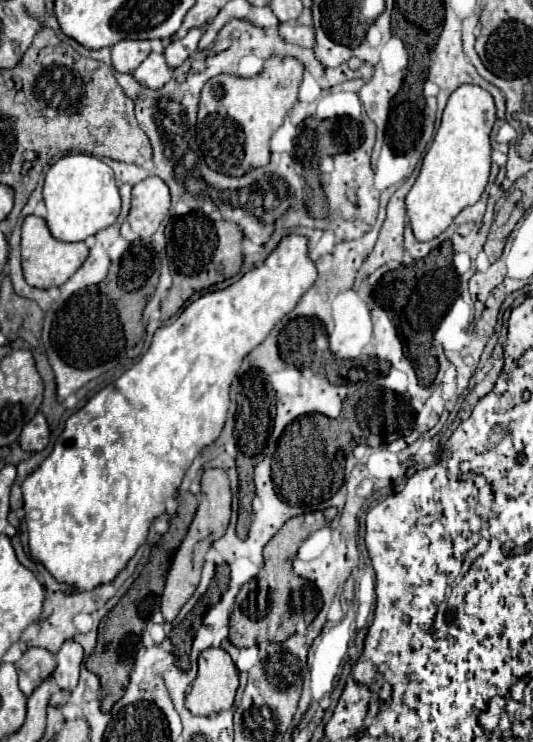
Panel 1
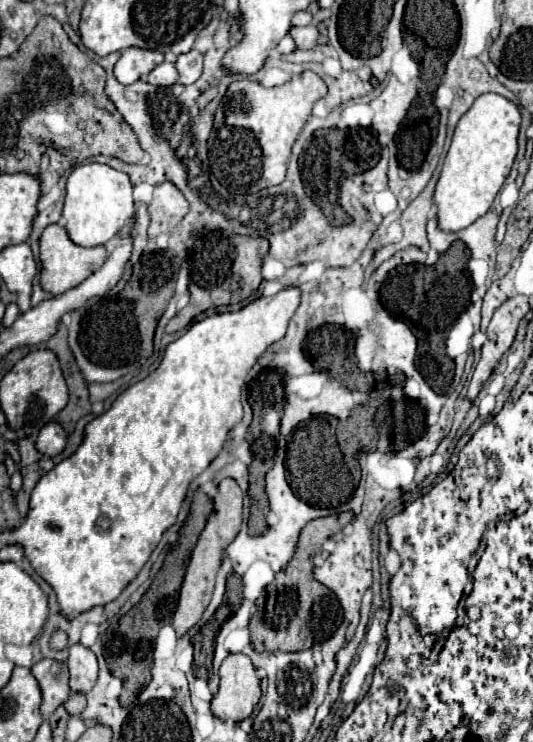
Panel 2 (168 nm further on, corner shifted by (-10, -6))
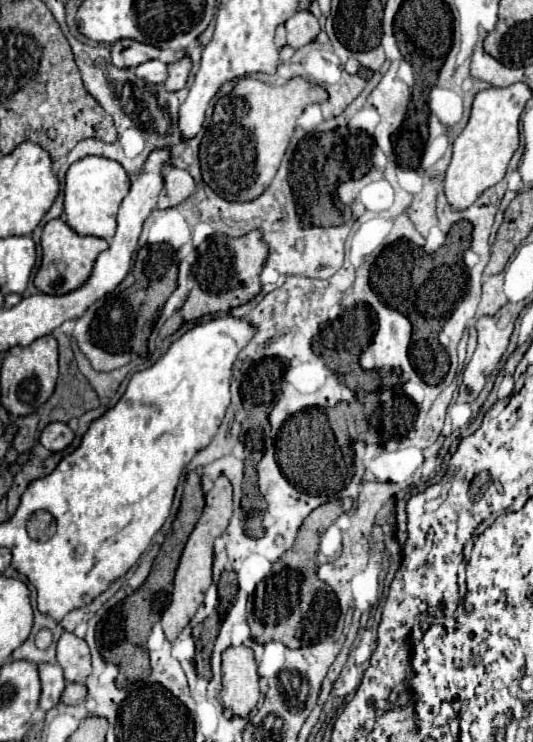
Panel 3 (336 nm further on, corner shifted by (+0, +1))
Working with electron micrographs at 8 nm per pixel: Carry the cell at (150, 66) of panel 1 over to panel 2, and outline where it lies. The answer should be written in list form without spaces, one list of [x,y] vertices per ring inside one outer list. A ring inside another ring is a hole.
[[[160,63],[156,69],[152,69],[146,77],[146,81],[150,85],[158,85],[158,87],[172,87],[178,81],[178,71],[174,67],[174,63]]]

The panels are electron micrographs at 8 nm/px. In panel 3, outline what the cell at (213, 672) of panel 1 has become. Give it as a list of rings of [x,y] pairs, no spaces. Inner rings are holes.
[[[232,646],[222,654],[222,692],[224,708],[248,718],[260,700],[258,670],[254,652],[248,646]]]

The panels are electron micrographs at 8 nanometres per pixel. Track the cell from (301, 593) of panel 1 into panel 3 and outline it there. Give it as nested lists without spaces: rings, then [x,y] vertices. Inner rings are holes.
[[[326,502],[306,518],[302,530],[298,530],[298,538],[294,546],[280,556],[280,560],[272,566],[270,580],[266,580],[266,594],[264,594],[264,608],[252,608],[248,616],[248,624],[252,628],[252,638],[256,642],[270,642],[278,640],[288,648],[302,648],[308,644],[316,644],[332,636],[334,626],[340,616],[338,598],[328,584],[324,584],[316,576],[316,552],[322,532],[342,514],[342,502]]]

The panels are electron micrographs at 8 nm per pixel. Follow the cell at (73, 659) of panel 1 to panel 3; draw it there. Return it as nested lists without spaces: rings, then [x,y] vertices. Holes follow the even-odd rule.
[[[64,632],[60,636],[58,646],[56,646],[56,658],[58,658],[58,664],[62,666],[68,682],[84,684],[92,672],[90,648],[88,648],[86,640],[78,638],[76,634]]]

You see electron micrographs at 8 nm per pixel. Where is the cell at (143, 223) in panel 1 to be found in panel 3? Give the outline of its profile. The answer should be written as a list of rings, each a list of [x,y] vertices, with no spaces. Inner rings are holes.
[[[172,168],[166,172],[166,186],[158,198],[158,208],[172,208],[178,206],[182,200],[186,200],[194,192],[194,178],[188,170]]]

